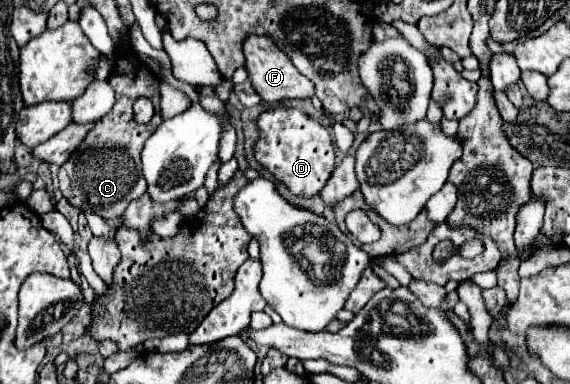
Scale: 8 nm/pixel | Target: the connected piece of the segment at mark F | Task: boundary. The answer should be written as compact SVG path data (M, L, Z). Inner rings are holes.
M250 35L244 41L244 67L248 71L248 79L252 81L254 89L266 103L278 103L282 99L308 99L314 97L314 83L304 77L292 61L288 61L288 55L276 47L276 43L270 37L260 37L260 35Z

